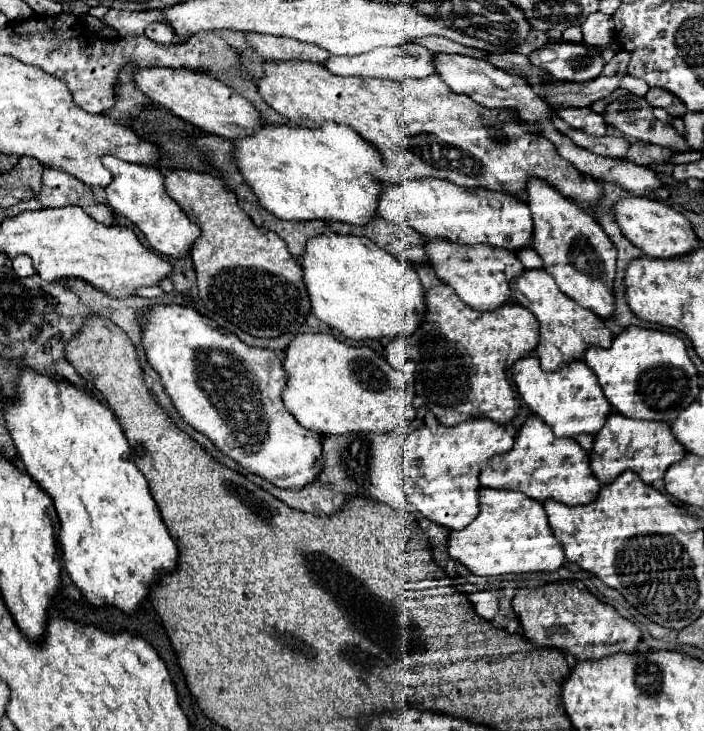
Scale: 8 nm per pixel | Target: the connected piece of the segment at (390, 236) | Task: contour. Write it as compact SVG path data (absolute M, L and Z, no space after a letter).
M381 217L373 219L371 225L367 225L367 227L355 227L355 225L343 223L341 235L365 235L373 243L377 243L379 247L383 247L385 251L389 251L401 259L427 263L425 239L419 233L415 233L415 229L387 223Z

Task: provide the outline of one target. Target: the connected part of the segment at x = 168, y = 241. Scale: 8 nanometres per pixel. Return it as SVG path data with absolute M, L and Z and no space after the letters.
M105 155L101 161L113 173L113 183L105 189L111 209L133 221L143 231L143 235L155 251L171 259L183 259L191 251L195 239L201 235L201 229L195 223L191 223L189 217L181 211L181 207L167 195L161 171L153 167L127 163L111 155Z

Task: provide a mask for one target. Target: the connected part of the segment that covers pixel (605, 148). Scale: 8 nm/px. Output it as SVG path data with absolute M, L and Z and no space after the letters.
M551 113L551 121L559 133L567 135L577 147L587 149L591 153L597 153L603 157L623 157L629 149L629 143L623 137L613 137L613 135L587 137L587 133L579 133L579 129L571 129L571 125L567 125L559 117L555 117L555 113Z

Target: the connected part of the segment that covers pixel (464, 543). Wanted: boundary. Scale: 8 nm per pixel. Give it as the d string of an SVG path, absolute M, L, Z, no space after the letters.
M481 489L479 501L481 511L477 519L465 529L449 533L447 551L451 559L463 563L473 575L485 577L557 571L563 565L563 545L555 539L541 503L531 501L523 493L503 489Z

